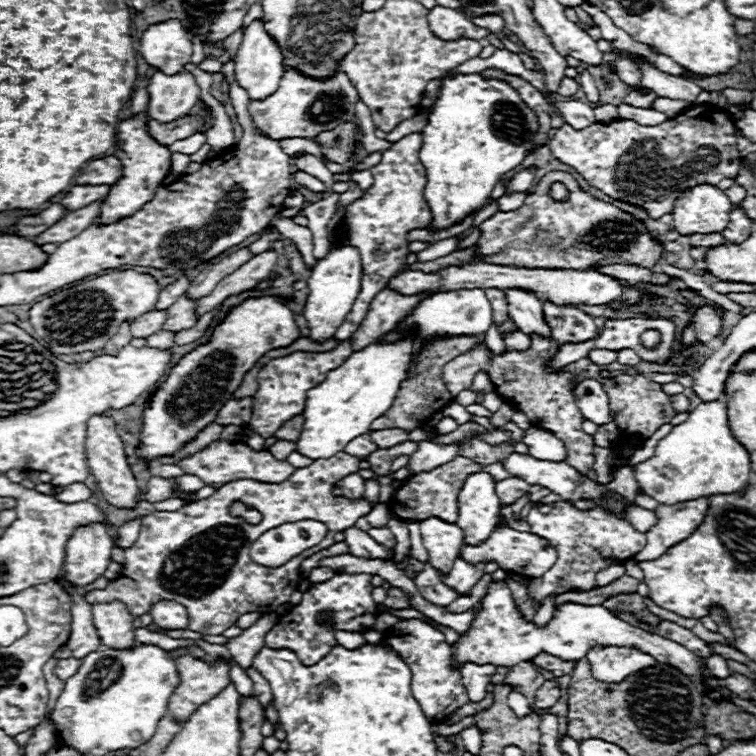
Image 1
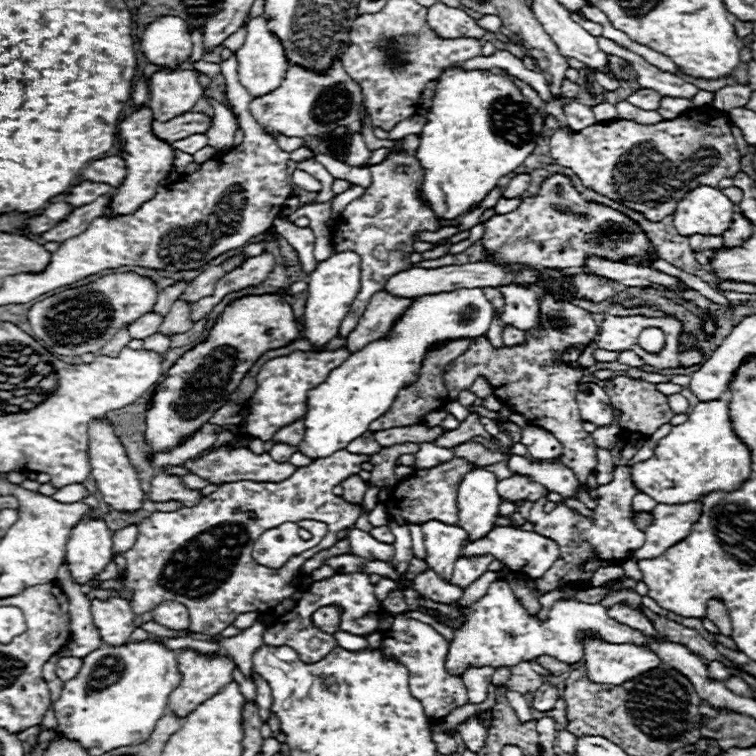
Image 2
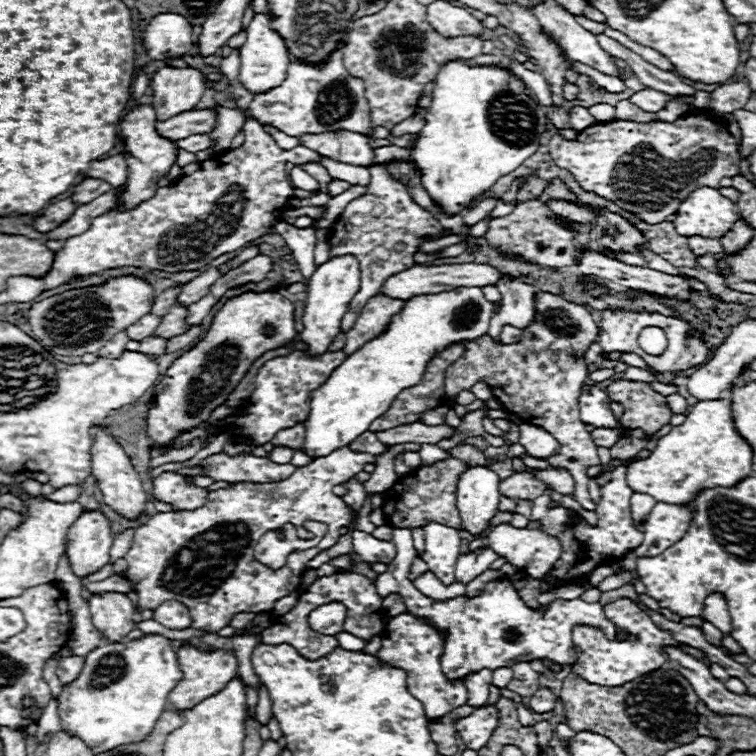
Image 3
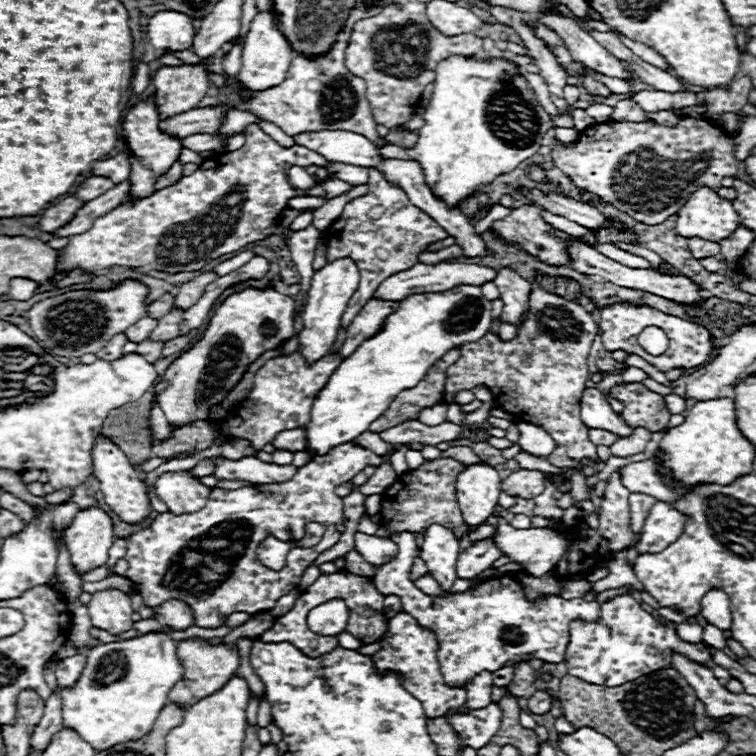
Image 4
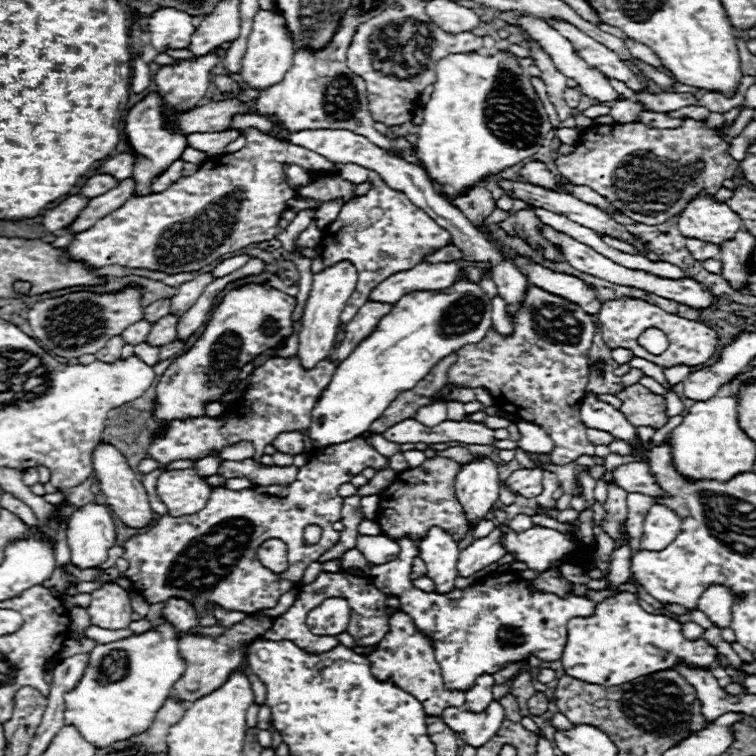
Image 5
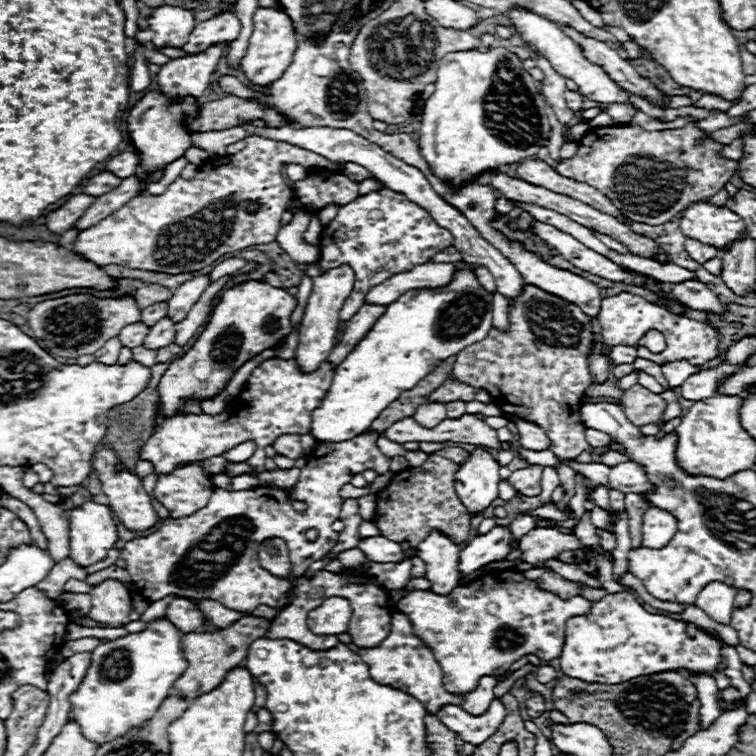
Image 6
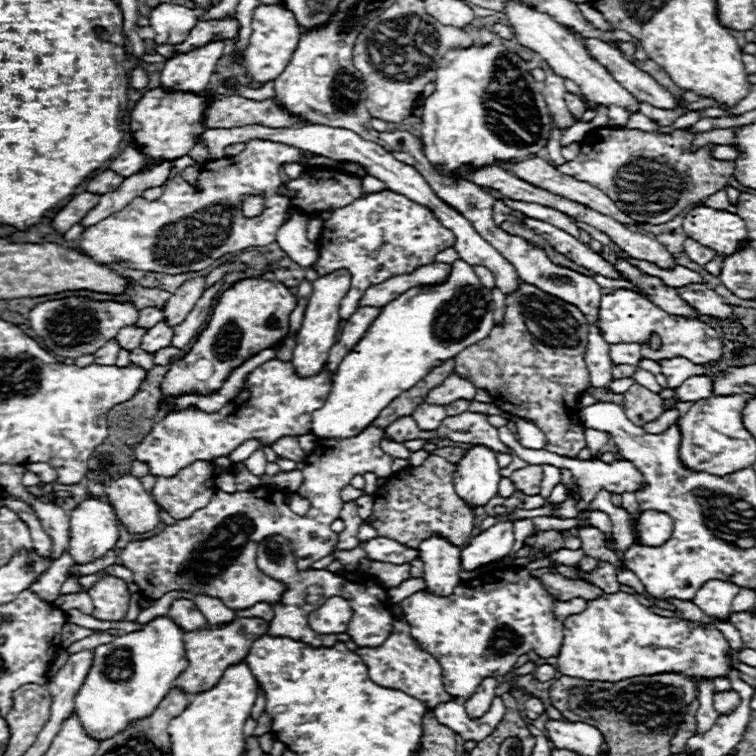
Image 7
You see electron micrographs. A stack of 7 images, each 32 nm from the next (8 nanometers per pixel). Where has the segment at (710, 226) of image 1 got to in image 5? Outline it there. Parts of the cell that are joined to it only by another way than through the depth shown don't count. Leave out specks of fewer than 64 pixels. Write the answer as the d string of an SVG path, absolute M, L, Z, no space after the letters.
M704 190L698 192L678 216L678 230L682 236L700 238L718 246L734 238L740 228L740 216L726 202L716 202L716 198Z

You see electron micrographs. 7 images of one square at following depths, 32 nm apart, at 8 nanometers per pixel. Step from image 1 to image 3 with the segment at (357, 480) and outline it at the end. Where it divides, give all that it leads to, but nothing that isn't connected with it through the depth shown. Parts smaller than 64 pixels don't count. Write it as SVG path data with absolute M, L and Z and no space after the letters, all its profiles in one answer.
M350 478L348 482L344 482L344 488L346 488L346 494L342 496L342 500L346 500L346 504L352 506L354 510L360 510L362 508L362 502L366 498L364 484L358 482L356 478Z

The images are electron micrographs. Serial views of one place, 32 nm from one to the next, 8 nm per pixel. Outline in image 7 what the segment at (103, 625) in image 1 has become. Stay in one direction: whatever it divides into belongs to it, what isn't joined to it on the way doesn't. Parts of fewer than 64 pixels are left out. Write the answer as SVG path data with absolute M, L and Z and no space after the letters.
M106 576L100 582L96 582L88 590L88 594L94 602L92 616L96 620L120 622L126 618L126 612L130 606L130 590L128 590L128 584L124 580Z

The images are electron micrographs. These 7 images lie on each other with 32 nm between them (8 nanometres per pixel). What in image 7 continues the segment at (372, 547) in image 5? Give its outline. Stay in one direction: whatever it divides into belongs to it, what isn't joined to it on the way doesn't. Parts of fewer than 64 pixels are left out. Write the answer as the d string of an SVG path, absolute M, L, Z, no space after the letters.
M370 538L368 542L360 542L360 548L366 550L366 558L368 560L378 560L378 562L392 562L392 564L404 564L404 562L412 562L414 558L418 558L418 550L416 548L408 548L396 540L390 538Z

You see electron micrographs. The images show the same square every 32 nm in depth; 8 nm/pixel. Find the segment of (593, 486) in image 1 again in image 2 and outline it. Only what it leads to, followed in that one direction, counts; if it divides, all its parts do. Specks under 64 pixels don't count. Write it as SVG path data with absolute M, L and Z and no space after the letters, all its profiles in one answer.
M512 454L508 460L508 468L512 474L526 474L530 480L542 484L550 492L560 494L562 498L578 498L580 484L576 474L568 466Z

